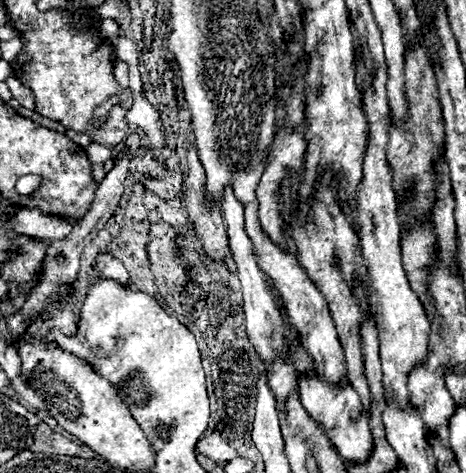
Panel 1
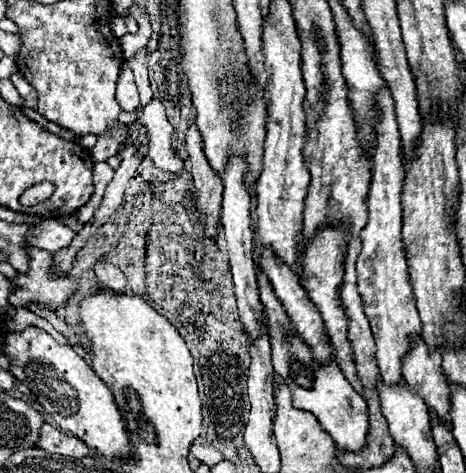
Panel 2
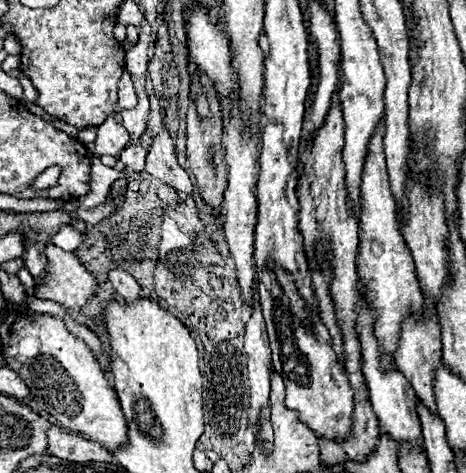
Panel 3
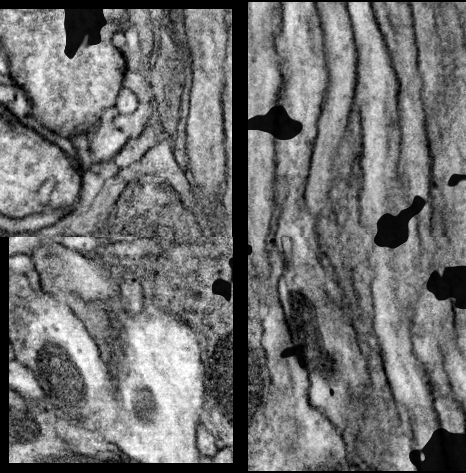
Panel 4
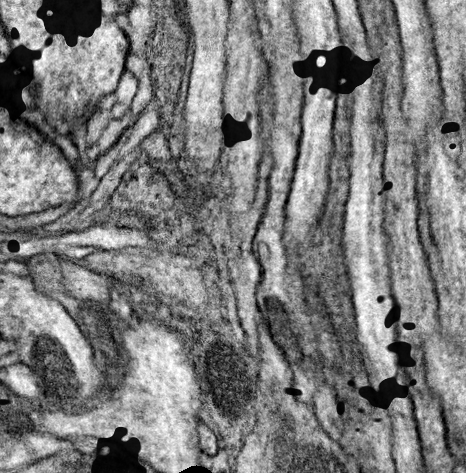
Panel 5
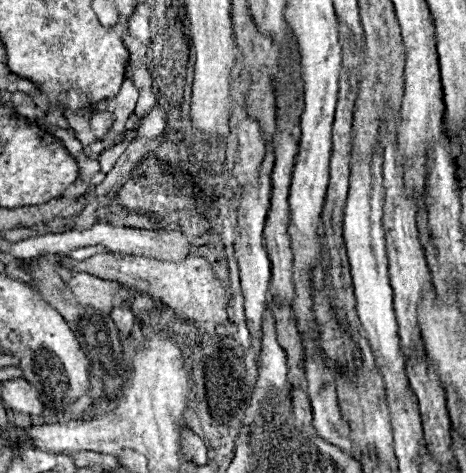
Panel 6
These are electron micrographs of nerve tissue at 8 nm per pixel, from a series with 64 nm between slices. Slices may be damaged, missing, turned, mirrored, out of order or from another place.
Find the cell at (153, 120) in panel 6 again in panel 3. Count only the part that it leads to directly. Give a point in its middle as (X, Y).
(134, 159)

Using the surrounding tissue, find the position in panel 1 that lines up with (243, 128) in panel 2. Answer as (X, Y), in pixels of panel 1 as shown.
(245, 131)

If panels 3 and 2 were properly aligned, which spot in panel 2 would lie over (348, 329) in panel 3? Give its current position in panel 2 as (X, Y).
(349, 331)

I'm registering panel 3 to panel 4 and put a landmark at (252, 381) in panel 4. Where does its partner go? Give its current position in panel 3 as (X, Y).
(235, 385)

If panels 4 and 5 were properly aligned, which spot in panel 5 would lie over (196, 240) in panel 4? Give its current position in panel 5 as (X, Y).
(177, 249)

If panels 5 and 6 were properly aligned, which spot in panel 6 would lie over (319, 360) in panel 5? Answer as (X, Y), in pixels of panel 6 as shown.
(321, 360)

